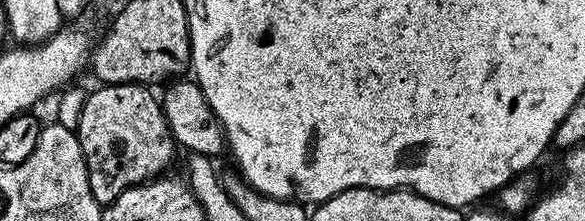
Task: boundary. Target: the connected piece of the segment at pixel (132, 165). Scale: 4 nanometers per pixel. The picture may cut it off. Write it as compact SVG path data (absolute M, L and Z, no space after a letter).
M105 83L95 88L97 91L88 91L84 97L84 104L80 110L80 120L75 125L75 133L78 141L82 145L82 157L86 161L86 169L88 170L88 180L90 181L90 193L94 197L94 201L101 205L112 203L127 187L132 187L136 183L147 183L150 179L163 176L164 171L172 163L172 147L174 148L174 140L168 122L164 116L164 109L159 98L152 96L153 88L143 83Z

